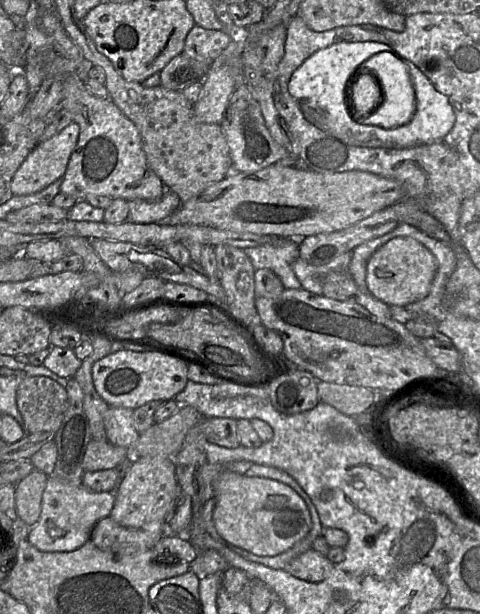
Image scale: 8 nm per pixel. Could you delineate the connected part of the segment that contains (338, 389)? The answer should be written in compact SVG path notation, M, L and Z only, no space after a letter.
M318 382L321 402L334 407L347 416L357 416L367 410L375 400L375 392L366 387Z

